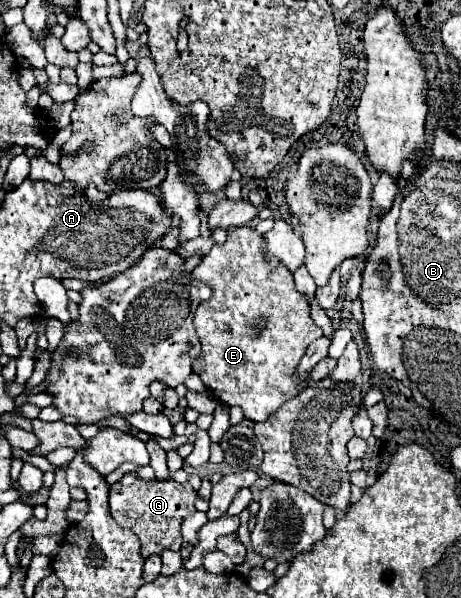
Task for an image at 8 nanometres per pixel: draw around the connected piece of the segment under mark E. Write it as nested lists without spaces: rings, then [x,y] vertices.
[[[250,226],[230,228],[226,242],[214,244],[196,266],[194,278],[210,284],[214,294],[194,314],[202,350],[192,370],[216,400],[240,406],[252,422],[264,422],[268,414],[300,394],[296,366],[306,346],[322,336],[310,316],[310,304],[296,290],[292,272],[266,254],[264,236]]]

